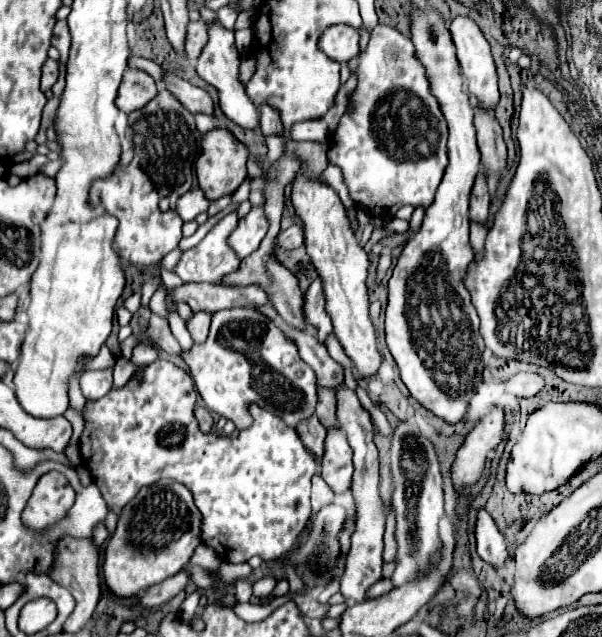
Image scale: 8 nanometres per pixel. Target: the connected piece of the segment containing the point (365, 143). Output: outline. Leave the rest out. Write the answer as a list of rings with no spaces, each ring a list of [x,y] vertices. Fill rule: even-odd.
[[[381,24],[373,28],[367,50],[349,60],[351,70],[355,70],[359,76],[359,84],[353,94],[355,112],[341,118],[339,128],[331,138],[329,160],[343,170],[351,198],[375,218],[393,218],[403,204],[429,208],[447,167],[447,124],[437,100],[429,94],[425,70],[413,52],[415,48],[411,40],[399,34],[395,28]]]

